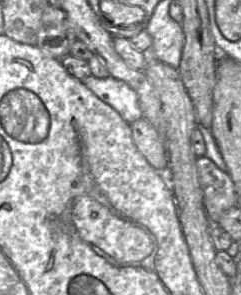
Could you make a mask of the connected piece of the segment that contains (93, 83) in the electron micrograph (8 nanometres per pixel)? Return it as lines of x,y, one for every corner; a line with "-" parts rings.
91,75
82,82
98,98
116,110
128,124
142,118
138,95
124,81
112,76
97,78

